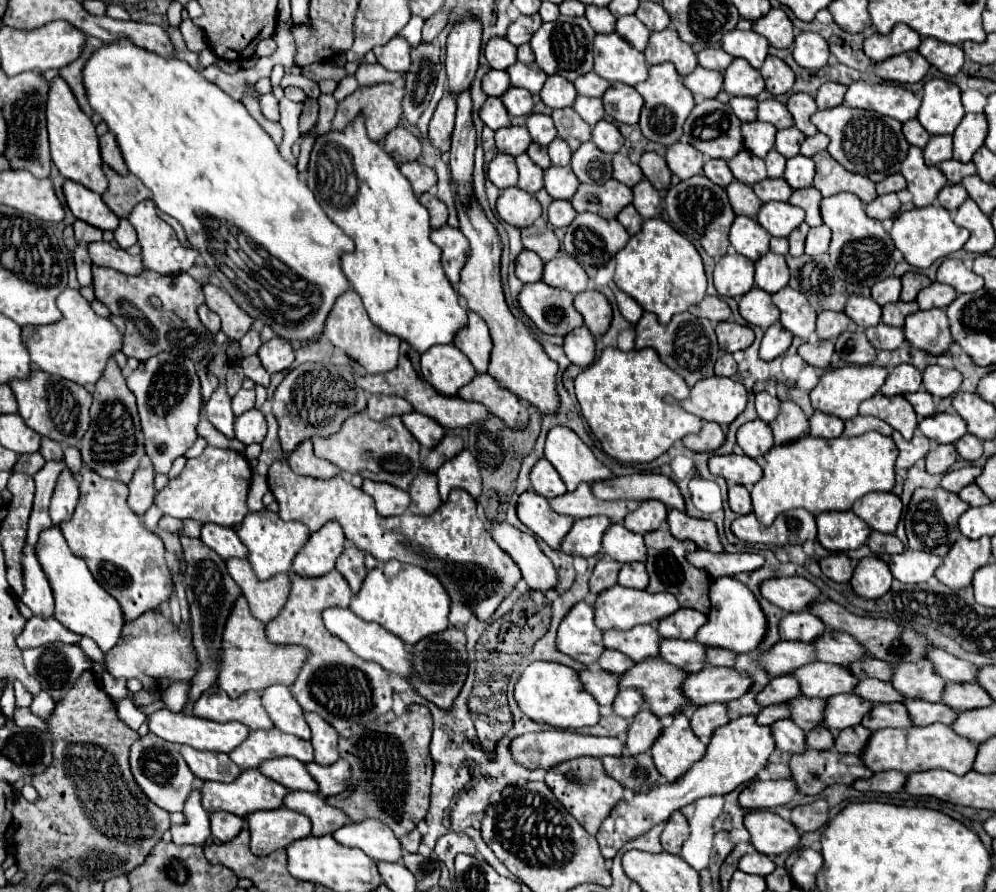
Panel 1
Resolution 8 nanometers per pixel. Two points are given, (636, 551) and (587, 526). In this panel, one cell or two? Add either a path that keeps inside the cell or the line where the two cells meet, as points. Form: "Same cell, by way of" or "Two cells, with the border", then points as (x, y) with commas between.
Two cells, with the border (601, 552), (602, 537), (604, 536), (606, 529), (611, 525), (611, 523)

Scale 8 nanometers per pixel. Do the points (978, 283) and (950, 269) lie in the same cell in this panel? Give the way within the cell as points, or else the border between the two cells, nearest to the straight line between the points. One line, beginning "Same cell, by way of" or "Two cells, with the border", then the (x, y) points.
Same cell, by way of (965, 275)

